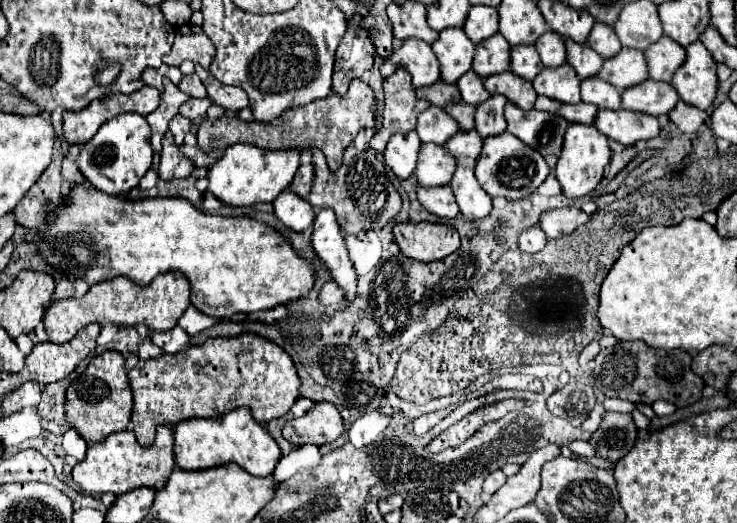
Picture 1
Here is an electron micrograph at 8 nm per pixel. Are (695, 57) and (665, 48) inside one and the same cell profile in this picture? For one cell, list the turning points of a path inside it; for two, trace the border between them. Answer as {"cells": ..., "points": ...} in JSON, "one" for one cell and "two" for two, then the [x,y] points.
{"cells":"two","points":[[671,82],[674,73],[680,68],[680,65],[682,65],[682,63],[684,63],[684,61],[686,60],[685,48]]}

